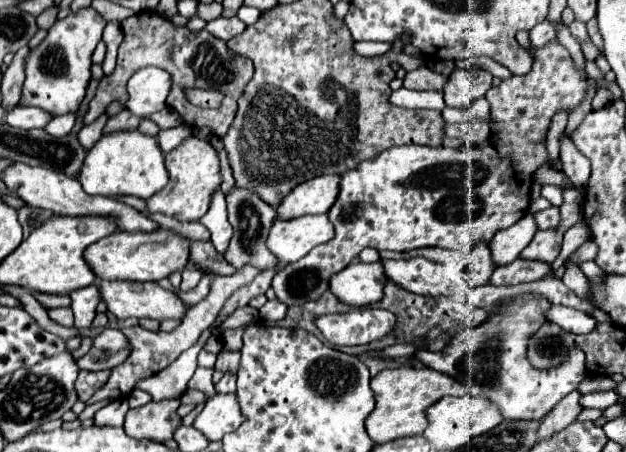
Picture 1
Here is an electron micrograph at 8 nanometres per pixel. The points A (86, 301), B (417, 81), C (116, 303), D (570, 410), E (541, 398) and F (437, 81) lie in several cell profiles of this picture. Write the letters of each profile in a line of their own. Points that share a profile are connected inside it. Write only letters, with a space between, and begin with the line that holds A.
A
B F
C
D
E

